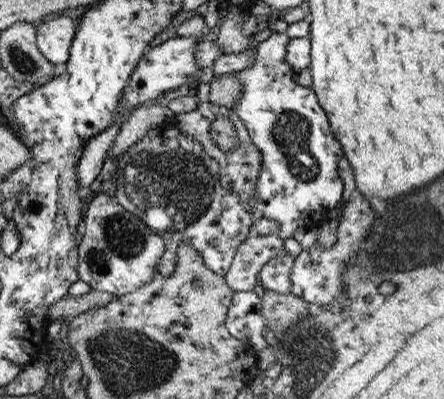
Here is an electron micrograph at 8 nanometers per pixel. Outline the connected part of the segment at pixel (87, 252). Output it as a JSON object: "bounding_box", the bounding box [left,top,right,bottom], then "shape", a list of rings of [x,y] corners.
{"bounding_box":[75,192,165,296],"shape":[[[101,192],[95,195],[88,205],[83,229],[85,233],[80,237],[75,251],[76,271],[79,280],[88,283],[91,289],[122,296],[153,279],[154,267],[157,267],[165,250],[163,237],[149,228],[143,220],[129,213],[109,194]]]}

